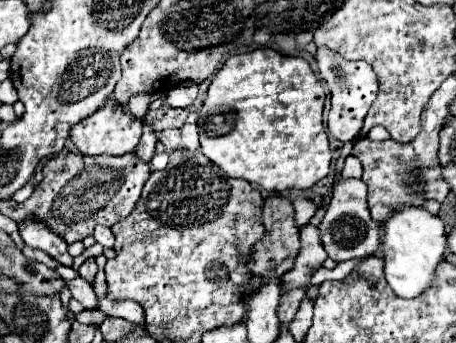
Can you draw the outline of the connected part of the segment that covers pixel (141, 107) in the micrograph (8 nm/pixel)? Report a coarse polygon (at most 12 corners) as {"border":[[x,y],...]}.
{"border":[[136,94],[128,108],[134,116],[144,116],[148,104],[158,94]]}

